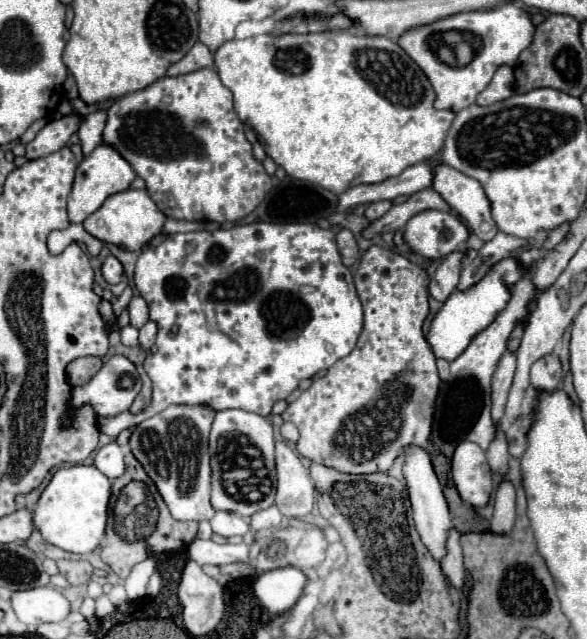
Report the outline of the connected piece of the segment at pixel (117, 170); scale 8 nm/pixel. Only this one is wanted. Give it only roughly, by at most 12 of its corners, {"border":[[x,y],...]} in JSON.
{"border":[[99,145],[81,161],[67,204],[83,223],[111,195],[129,189],[135,171]]}

